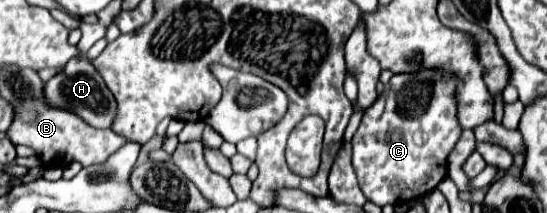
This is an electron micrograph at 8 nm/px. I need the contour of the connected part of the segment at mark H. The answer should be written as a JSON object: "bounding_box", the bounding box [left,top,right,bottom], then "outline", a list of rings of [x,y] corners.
{"bounding_box":[45,57,117,127],"outline":[[[73,57],[65,65],[63,73],[59,73],[51,81],[47,81],[45,95],[47,95],[49,103],[81,115],[93,127],[111,127],[111,123],[115,119],[115,113],[117,113],[117,105],[115,105],[115,99],[113,99],[111,91],[107,89],[101,75],[97,75],[93,65],[89,65],[87,57],[81,57],[81,59]]]}

